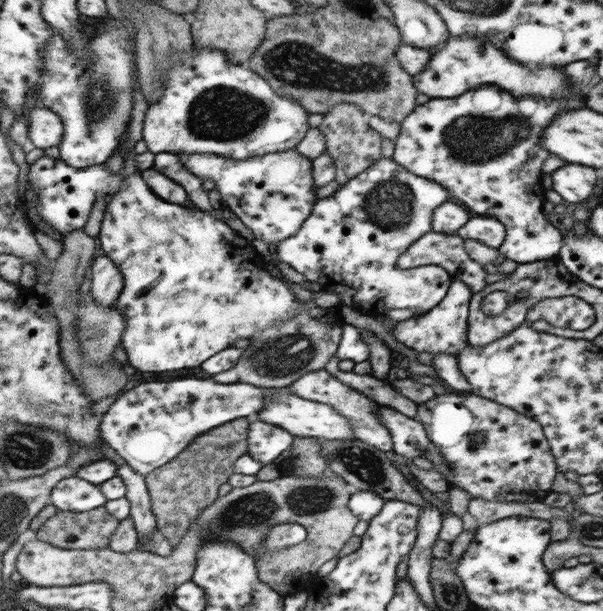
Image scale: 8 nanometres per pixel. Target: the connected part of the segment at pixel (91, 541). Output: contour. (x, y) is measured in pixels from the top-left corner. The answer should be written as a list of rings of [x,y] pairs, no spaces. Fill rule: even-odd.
[[[104,506],[85,512],[60,510],[37,529],[34,537],[67,550],[108,547],[110,535],[118,527],[118,520]]]

